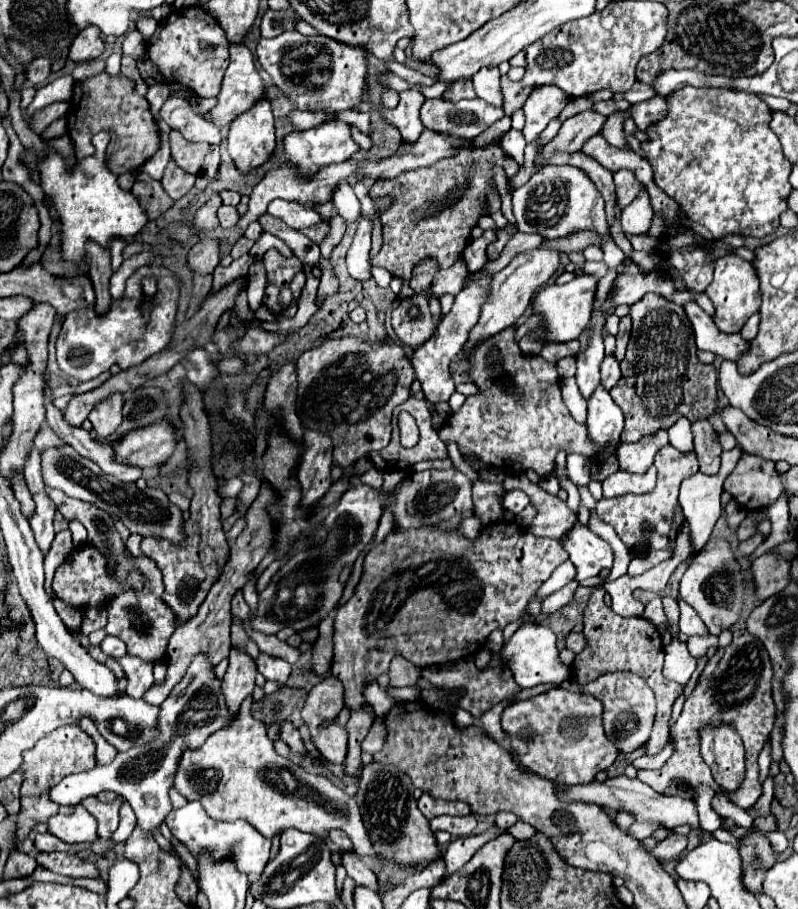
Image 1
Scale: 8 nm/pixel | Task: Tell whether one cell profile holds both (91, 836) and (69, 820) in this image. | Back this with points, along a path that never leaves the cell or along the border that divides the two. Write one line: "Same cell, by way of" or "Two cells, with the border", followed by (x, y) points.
Same cell, by way of (74, 822)

